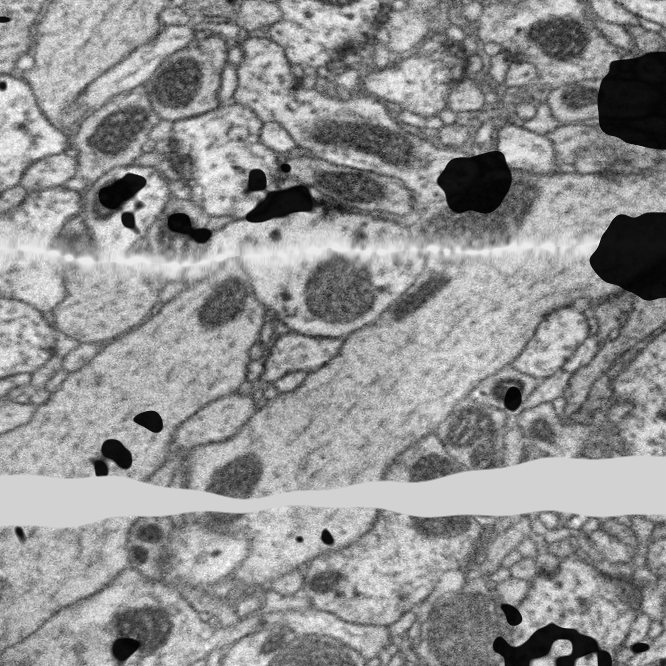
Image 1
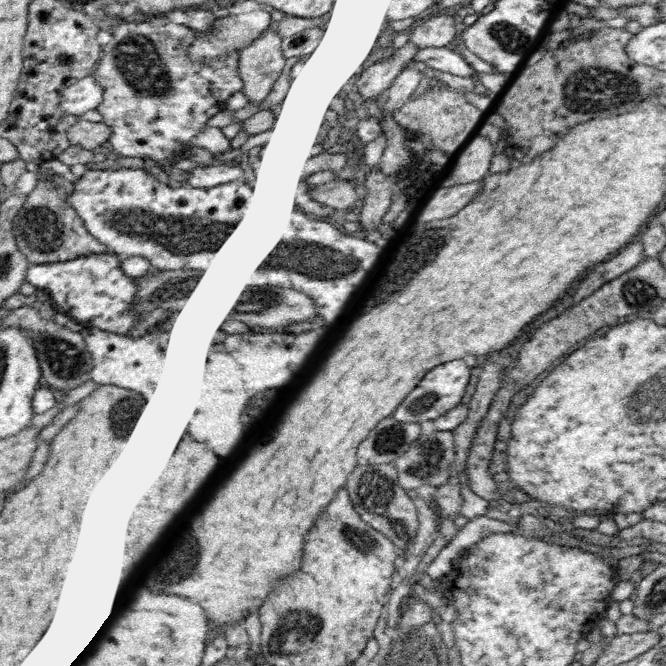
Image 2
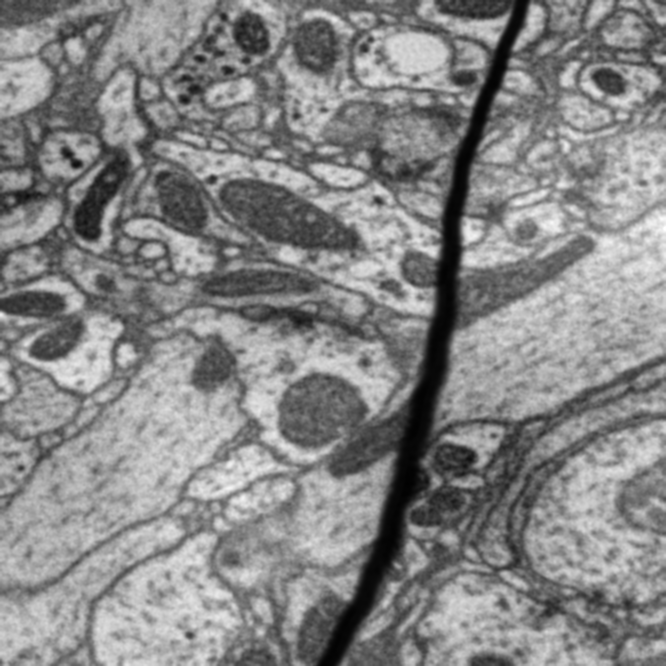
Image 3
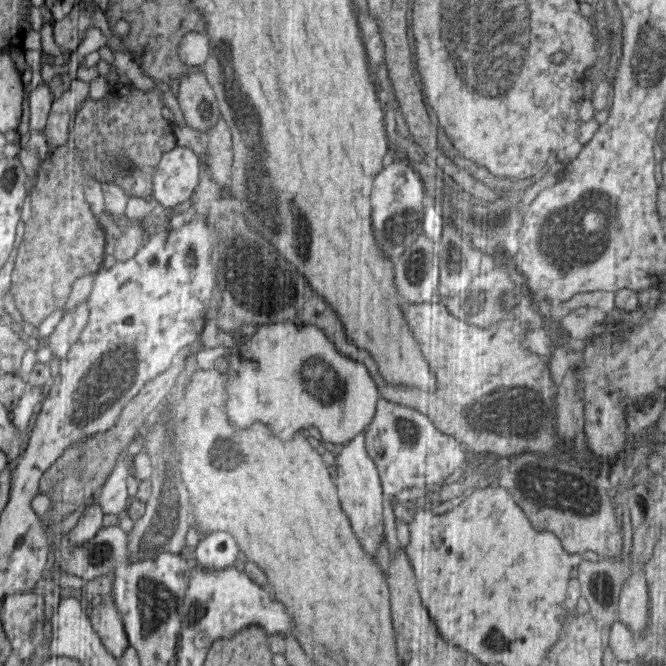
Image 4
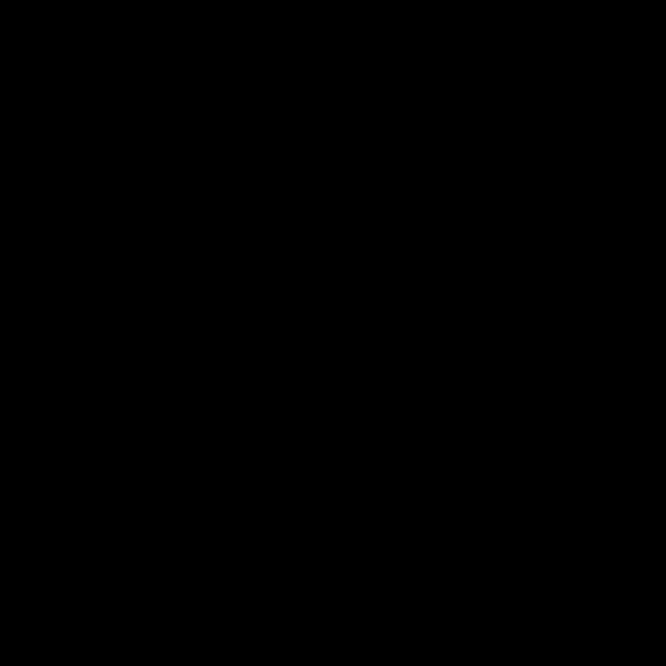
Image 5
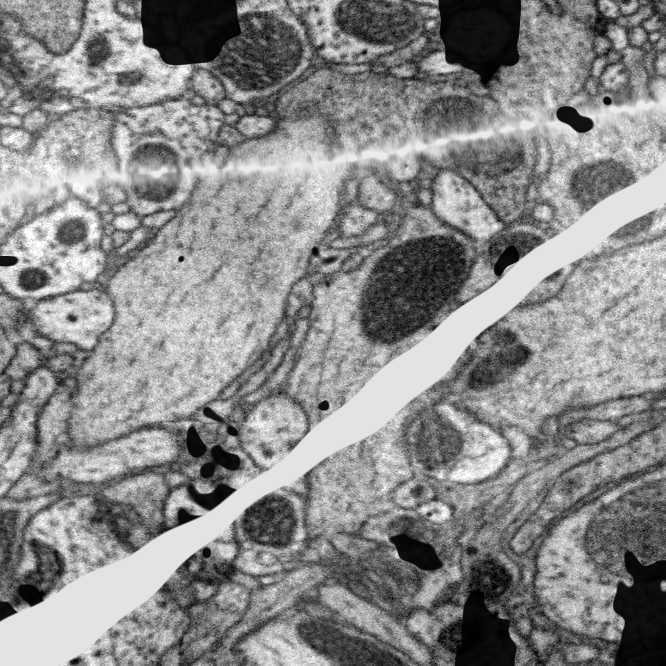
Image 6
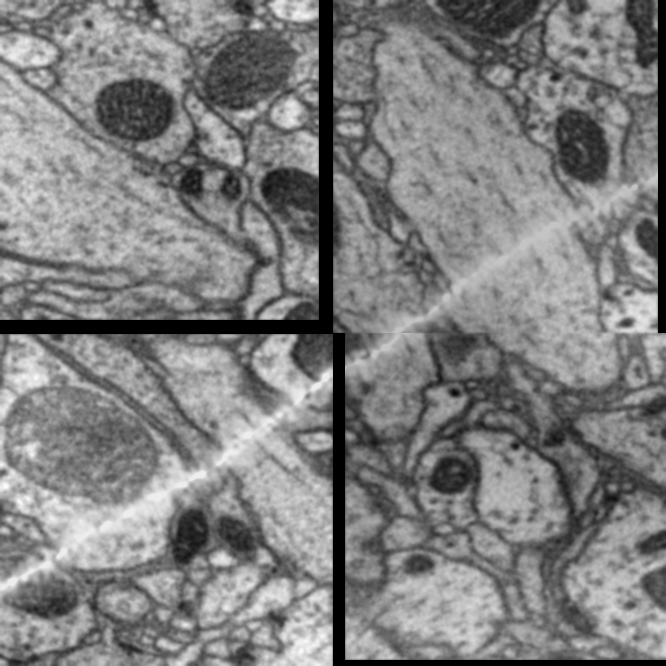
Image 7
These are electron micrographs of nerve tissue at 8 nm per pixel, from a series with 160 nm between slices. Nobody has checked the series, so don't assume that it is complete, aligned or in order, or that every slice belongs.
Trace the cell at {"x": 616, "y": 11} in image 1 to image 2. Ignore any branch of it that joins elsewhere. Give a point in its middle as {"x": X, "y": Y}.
{"x": 444, "y": 60}

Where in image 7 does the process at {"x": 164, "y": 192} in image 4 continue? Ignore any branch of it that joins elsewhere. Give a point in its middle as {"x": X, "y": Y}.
{"x": 286, "y": 114}

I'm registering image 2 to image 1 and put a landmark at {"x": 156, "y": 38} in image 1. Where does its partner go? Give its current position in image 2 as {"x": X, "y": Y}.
{"x": 4, "y": 181}

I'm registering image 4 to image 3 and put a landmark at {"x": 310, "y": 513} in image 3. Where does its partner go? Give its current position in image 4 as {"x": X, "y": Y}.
{"x": 407, "y": 404}

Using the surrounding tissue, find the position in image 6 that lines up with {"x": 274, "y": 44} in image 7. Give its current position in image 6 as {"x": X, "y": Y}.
{"x": 443, "y": 105}

